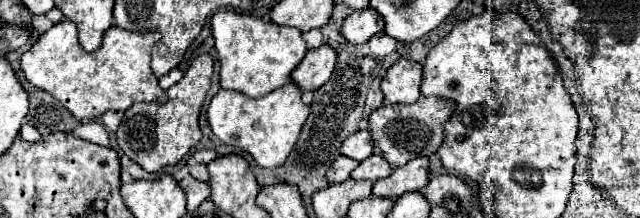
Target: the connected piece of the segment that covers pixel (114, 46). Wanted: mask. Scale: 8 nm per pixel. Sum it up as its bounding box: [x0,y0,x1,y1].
[21,19,167,121]

